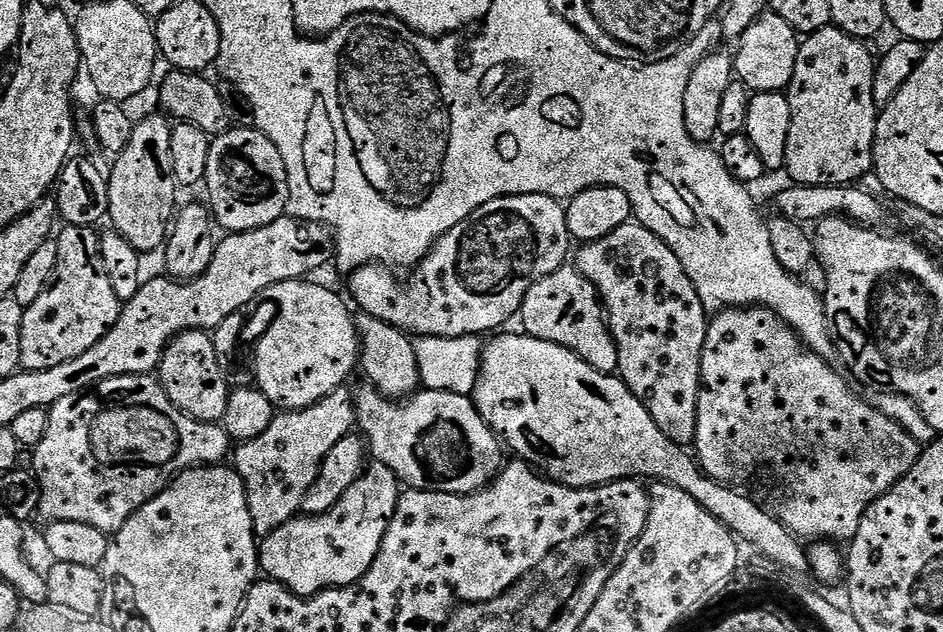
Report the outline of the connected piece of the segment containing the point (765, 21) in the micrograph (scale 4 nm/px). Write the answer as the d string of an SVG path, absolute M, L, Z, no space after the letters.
M771 10L765 11L764 15L759 16L750 26L750 30L746 30L746 34L742 34L742 38L738 41L737 48L740 49L735 49L734 52L735 75L753 93L784 92L789 82L794 78L794 62L798 62L798 50L801 43L801 37L796 29L790 26L790 22L786 22L786 18L777 16Z

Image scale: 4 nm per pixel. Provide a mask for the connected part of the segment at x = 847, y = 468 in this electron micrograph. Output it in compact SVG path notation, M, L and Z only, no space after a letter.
M759 306L726 308L709 319L706 346L702 350L700 367L700 398L694 455L700 467L713 480L721 482L731 481L732 463L735 460L741 460L748 468L761 468L762 471L769 472L784 487L784 492L788 495L780 504L778 518L804 542L841 542L840 540L851 542L858 534L860 520L866 514L868 507L879 496L888 493L916 465L922 451L920 441L915 440L897 420L891 420L886 414L882 414L875 403L867 404L828 363L825 357L812 351L783 318L771 312L769 308Z

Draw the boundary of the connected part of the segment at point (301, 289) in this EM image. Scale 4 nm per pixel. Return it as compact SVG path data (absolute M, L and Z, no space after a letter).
M311 279L287 280L268 289L267 299L272 299L280 307L280 313L272 320L272 325L260 336L256 344L256 380L261 392L270 398L270 402L280 410L309 408L326 398L331 392L345 387L348 375L357 371L360 354L360 336L356 328L356 316L349 301L323 288L320 284L311 284Z

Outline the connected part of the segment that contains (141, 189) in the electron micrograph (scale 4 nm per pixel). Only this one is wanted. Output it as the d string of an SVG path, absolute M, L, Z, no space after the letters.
M159 115L148 116L136 124L134 134L130 134L130 146L115 157L116 165L107 173L110 194L107 219L142 254L163 249L178 208L174 154L170 154L173 125L167 115Z

